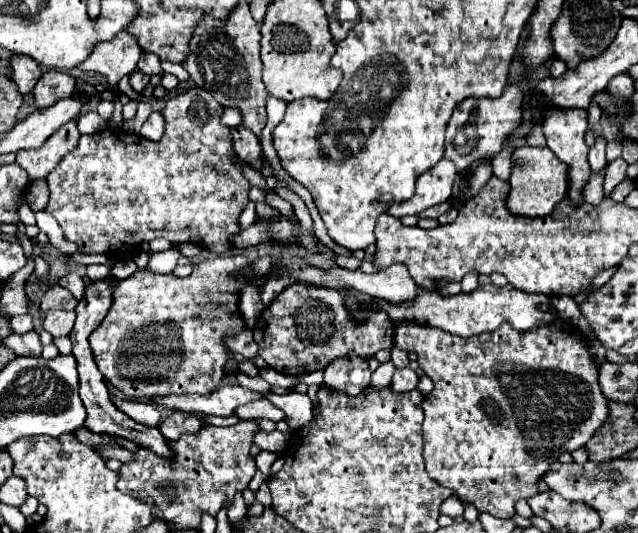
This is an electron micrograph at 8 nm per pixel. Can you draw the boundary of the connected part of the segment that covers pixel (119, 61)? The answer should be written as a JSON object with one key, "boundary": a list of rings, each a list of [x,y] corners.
{"boundary":[[[124,30],[114,36],[108,42],[98,44],[92,50],[92,56],[86,58],[78,68],[80,70],[94,70],[108,78],[110,86],[118,86],[118,80],[130,72],[136,70],[138,58],[142,50],[138,50],[138,44],[134,44],[132,36],[128,36]]]}

